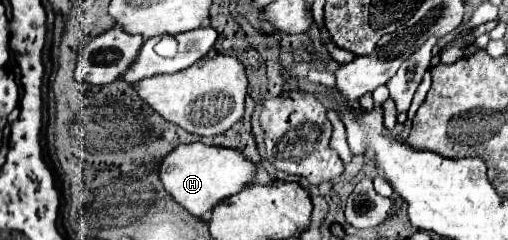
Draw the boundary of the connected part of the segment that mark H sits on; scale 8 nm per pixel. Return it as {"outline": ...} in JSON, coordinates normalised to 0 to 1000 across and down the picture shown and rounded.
{"outline":[[[376,596],[376,604],[352,604],[321,663],[317,754],[352,854],[360,854],[384,904],[411,921],[415,879],[427,846],[451,829],[455,813],[470,804],[474,779],[490,779],[498,763],[502,713],[506,688],[490,654],[482,654],[474,621]]]}

